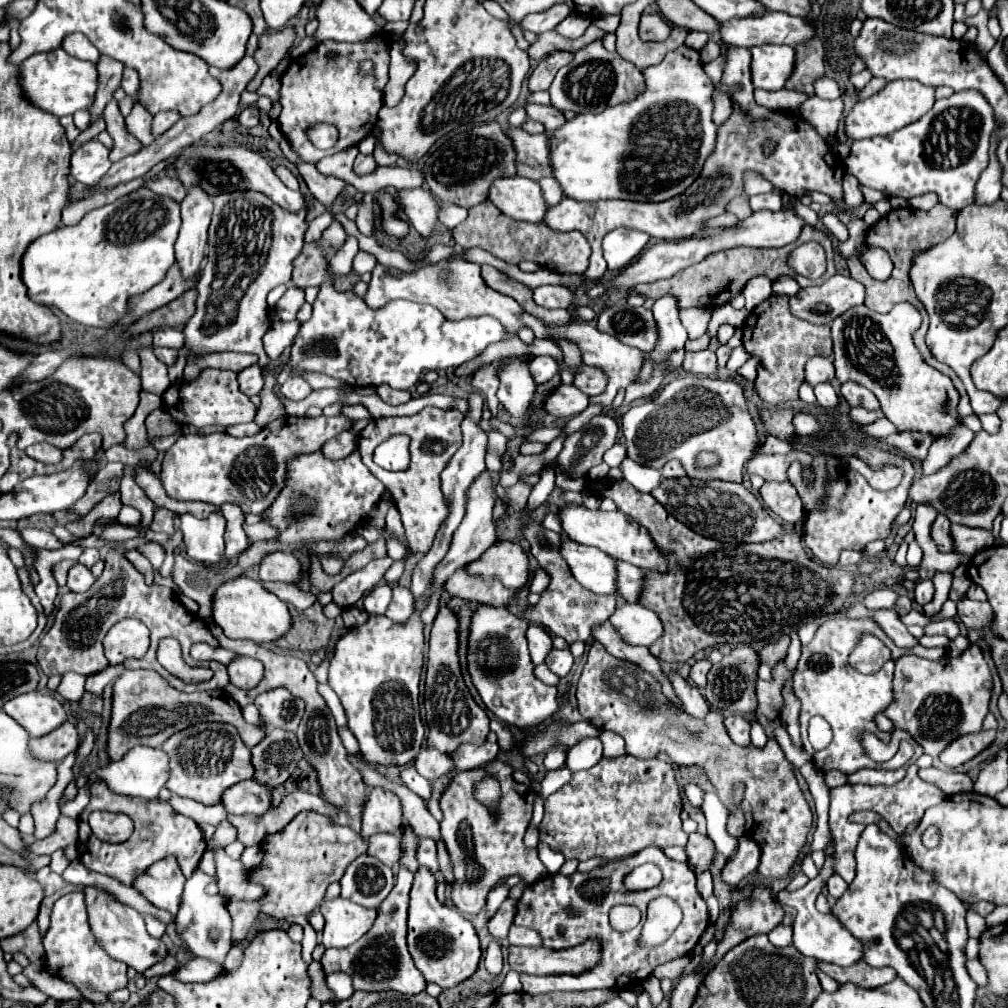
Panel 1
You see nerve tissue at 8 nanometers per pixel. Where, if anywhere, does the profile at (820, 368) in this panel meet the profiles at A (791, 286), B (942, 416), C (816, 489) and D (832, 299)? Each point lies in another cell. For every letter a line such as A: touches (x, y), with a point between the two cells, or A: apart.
A: apart
B: touches (834, 368)
C: apart
D: apart

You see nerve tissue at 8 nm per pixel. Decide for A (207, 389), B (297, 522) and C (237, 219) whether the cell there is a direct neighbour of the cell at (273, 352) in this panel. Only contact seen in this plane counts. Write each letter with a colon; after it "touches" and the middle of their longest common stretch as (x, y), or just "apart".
A: apart
B: apart
C: touches (262, 344)

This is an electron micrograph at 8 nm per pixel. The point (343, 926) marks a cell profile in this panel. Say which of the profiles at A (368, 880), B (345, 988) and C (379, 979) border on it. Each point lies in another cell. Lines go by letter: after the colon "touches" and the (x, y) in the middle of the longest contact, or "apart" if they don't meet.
A: touches (357, 902)
B: apart
C: touches (360, 938)

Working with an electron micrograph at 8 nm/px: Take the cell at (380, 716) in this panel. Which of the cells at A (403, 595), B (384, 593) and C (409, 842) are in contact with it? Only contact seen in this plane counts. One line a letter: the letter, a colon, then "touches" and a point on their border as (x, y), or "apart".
A: touches (401, 623)
B: touches (377, 614)
C: apart

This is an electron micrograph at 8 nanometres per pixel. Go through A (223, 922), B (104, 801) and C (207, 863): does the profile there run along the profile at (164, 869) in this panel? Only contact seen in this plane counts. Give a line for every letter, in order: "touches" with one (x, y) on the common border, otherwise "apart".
A: touches (183, 889)
B: touches (160, 860)
C: apart

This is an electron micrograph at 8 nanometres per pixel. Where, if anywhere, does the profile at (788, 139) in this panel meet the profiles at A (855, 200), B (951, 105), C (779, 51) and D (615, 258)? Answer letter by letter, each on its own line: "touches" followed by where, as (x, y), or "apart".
A: touches (842, 187)
B: touches (844, 166)
C: touches (750, 69)
D: touches (616, 228)

